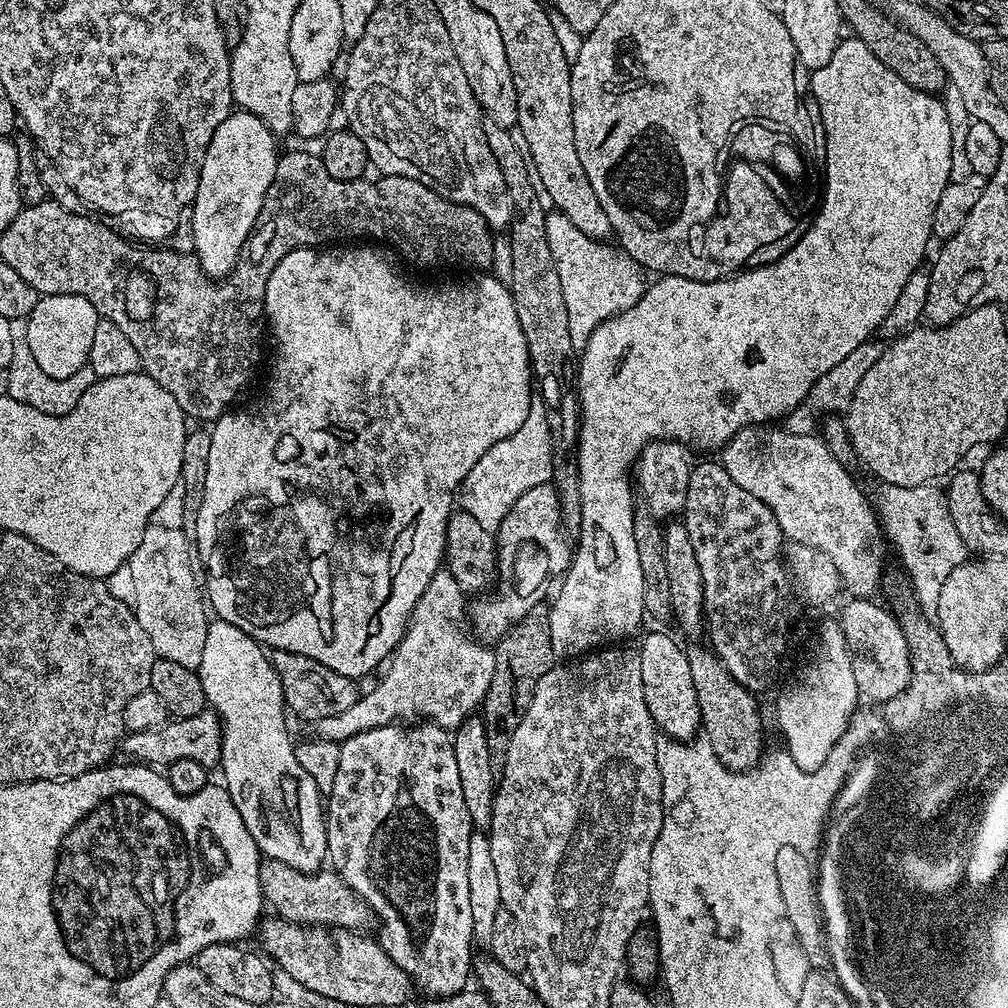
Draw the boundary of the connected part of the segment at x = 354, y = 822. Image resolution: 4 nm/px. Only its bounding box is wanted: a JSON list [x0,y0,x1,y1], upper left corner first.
[326,722,474,997]

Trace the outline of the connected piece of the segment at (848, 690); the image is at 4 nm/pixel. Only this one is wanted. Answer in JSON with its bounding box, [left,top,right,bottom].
[776,619,861,772]

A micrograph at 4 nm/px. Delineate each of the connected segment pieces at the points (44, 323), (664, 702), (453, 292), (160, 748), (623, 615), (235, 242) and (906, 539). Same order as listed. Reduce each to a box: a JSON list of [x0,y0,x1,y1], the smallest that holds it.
[[26,296,98,378],[638,632,702,742],[198,246,534,678],[122,710,222,770],[548,38,952,658],[190,110,277,278],[874,483,970,617]]

